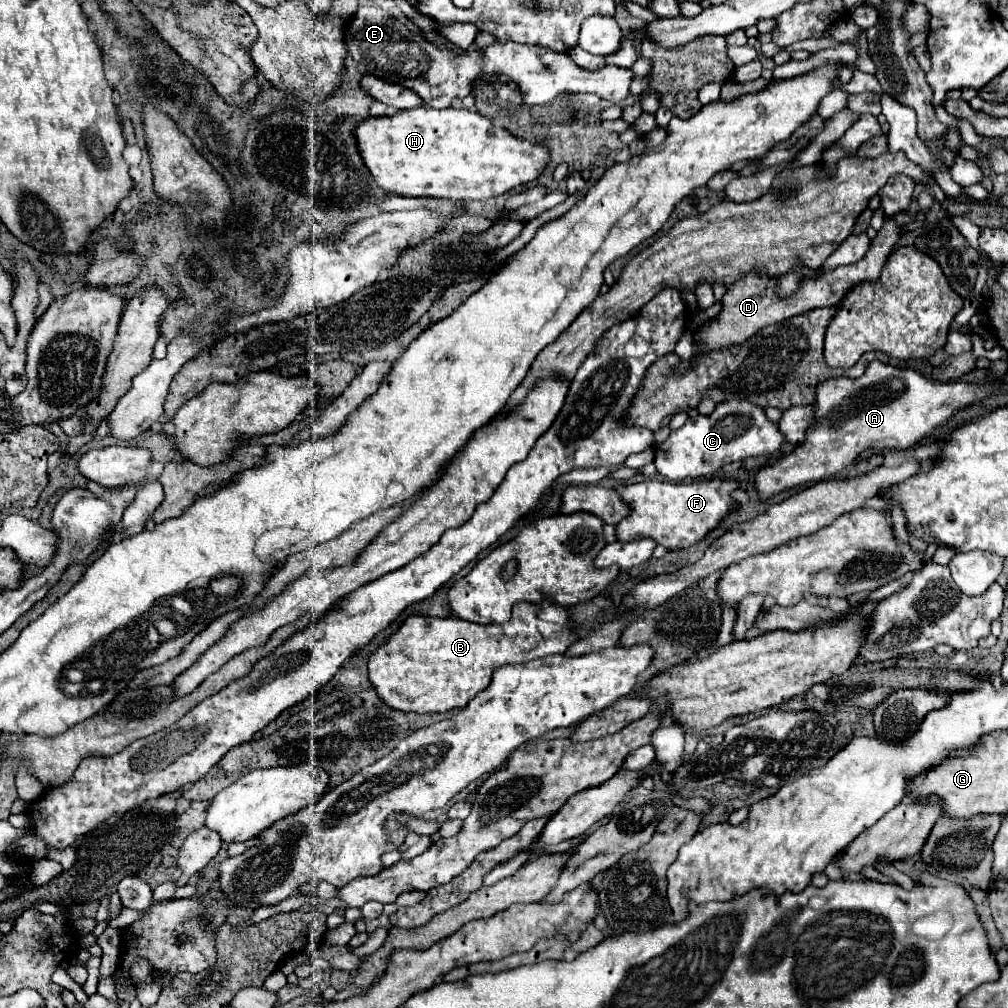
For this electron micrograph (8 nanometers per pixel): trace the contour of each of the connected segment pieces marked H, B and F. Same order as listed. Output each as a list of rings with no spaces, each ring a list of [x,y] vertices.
[[[408,109],[388,117],[370,117],[356,129],[360,155],[376,177],[378,185],[402,197],[436,197],[450,201],[484,201],[498,197],[518,185],[536,181],[550,163],[550,149],[544,143],[524,141],[490,119],[468,109]]]
[[[516,603],[512,619],[503,625],[410,615],[390,641],[370,655],[368,671],[378,697],[388,707],[420,715],[446,713],[466,707],[478,691],[490,685],[494,671],[502,665],[564,653],[576,639],[568,609],[556,603]]]
[[[704,479],[692,483],[642,481],[622,487],[622,499],[632,507],[630,515],[618,523],[618,541],[636,541],[652,537],[666,549],[686,549],[702,541],[714,531],[736,503],[732,491],[738,489],[736,479]]]

